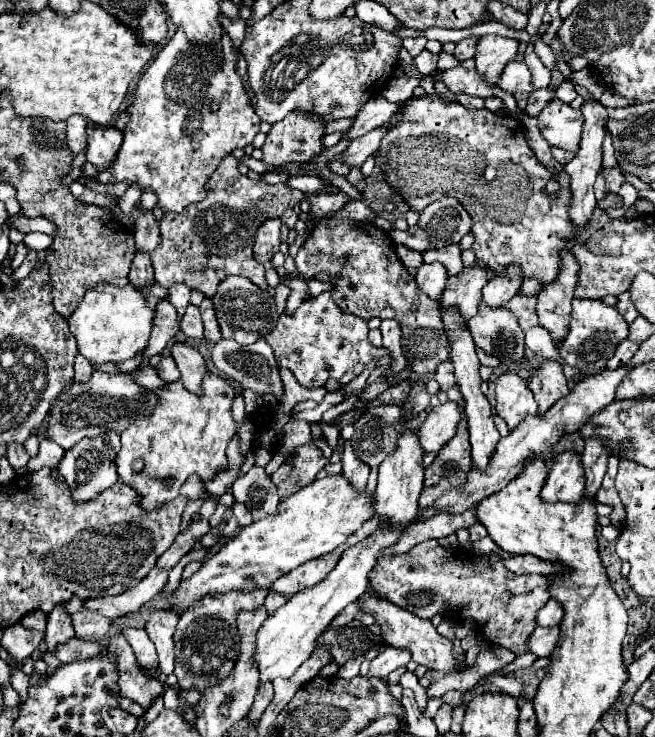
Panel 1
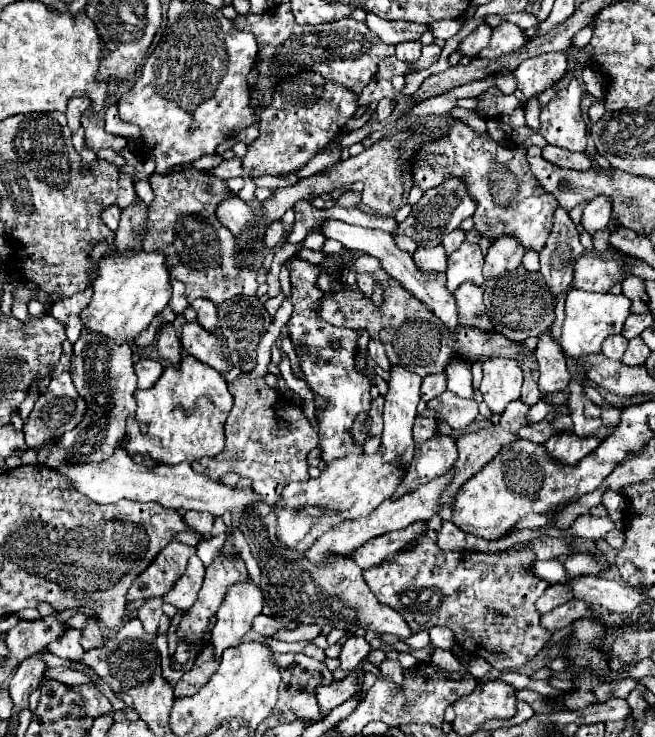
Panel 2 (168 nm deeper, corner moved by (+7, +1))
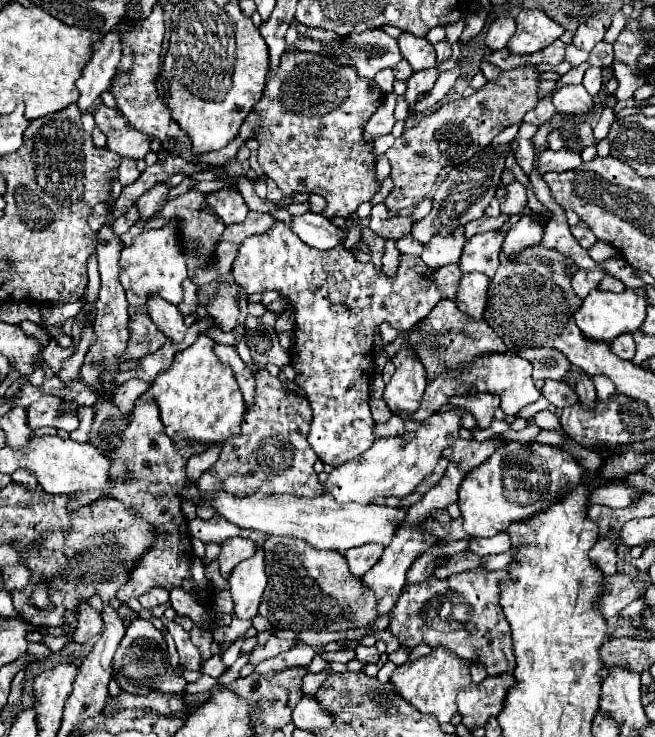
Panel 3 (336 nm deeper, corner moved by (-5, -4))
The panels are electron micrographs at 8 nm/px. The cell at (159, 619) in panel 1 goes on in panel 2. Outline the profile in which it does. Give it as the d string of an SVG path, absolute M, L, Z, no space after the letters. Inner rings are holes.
M148 598L136 612L140 622L144 624L144 630L156 634L160 616L162 616L162 598Z

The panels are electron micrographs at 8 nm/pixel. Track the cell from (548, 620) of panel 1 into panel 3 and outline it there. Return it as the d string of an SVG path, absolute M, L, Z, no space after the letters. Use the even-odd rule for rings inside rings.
M610 533L608 537L604 537L602 541L598 541L592 547L590 559L594 561L594 565L598 565L598 569L604 575L616 575L618 567L616 567L616 545L618 545L618 533Z

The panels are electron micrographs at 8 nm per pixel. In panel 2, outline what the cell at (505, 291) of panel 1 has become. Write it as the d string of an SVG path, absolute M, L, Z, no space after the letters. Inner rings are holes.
M498 236L486 256L484 256L484 278L496 278L504 272L516 270L516 266L520 266L522 262L522 254L524 254L524 246L514 238L514 236Z

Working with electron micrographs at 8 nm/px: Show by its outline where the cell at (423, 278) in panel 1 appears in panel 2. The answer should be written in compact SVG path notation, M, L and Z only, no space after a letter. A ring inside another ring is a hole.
M438 244L438 246L432 246L432 248L418 248L414 254L414 260L418 262L418 266L422 270L440 270L444 272L446 270L446 252L444 252L444 246Z

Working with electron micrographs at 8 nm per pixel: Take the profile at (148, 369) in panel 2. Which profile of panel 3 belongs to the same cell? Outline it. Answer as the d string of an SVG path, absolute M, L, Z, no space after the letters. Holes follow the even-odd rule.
M130 379L130 381L126 381L126 383L122 383L118 387L118 391L114 393L114 403L120 407L122 413L130 413L134 403L136 403L136 399L142 393L146 393L150 389L150 385L152 383L142 381L142 379Z

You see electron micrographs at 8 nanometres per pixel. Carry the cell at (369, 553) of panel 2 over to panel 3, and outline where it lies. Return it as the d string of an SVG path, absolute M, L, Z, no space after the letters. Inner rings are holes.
M366 543L366 545L360 545L360 547L348 549L348 553L344 553L344 557L348 559L350 571L358 577L364 577L366 571L370 571L378 563L378 559L382 557L382 551L384 551L384 545Z

